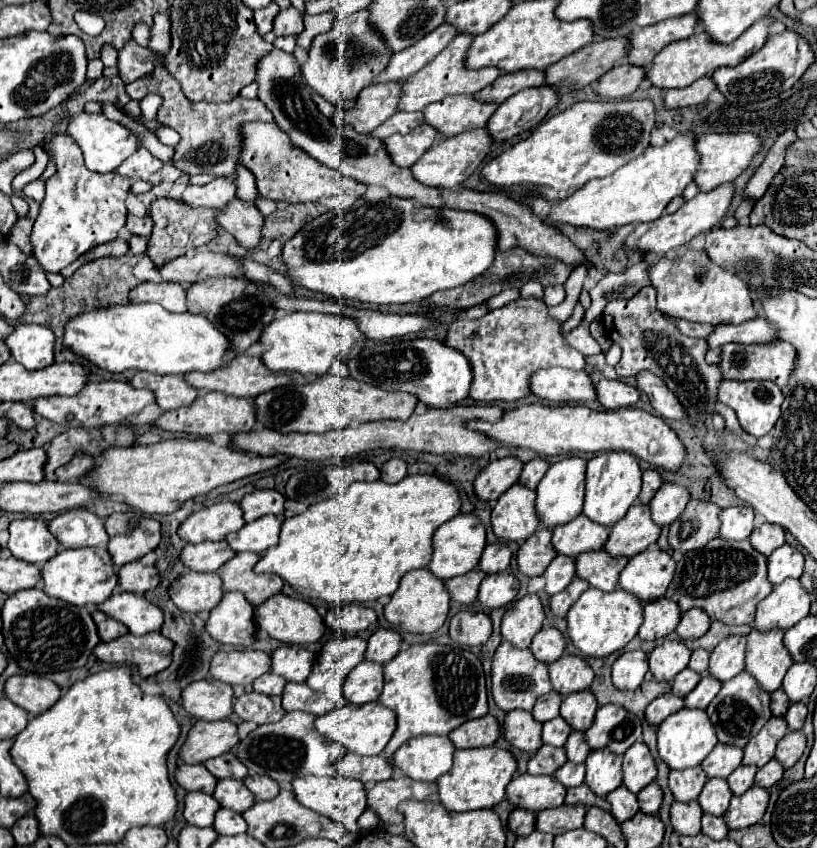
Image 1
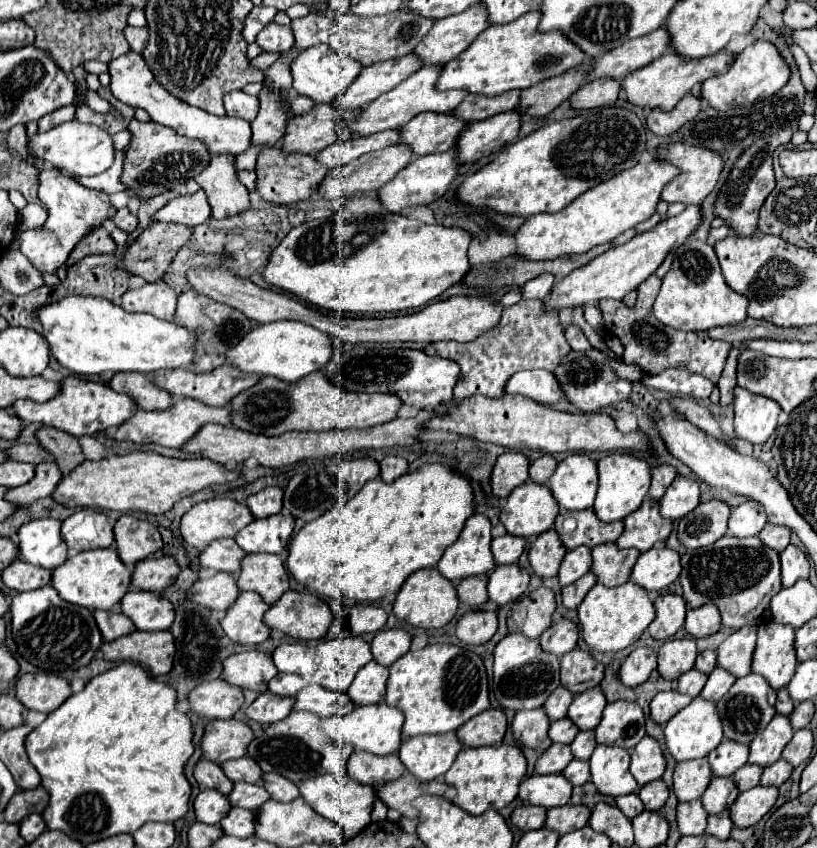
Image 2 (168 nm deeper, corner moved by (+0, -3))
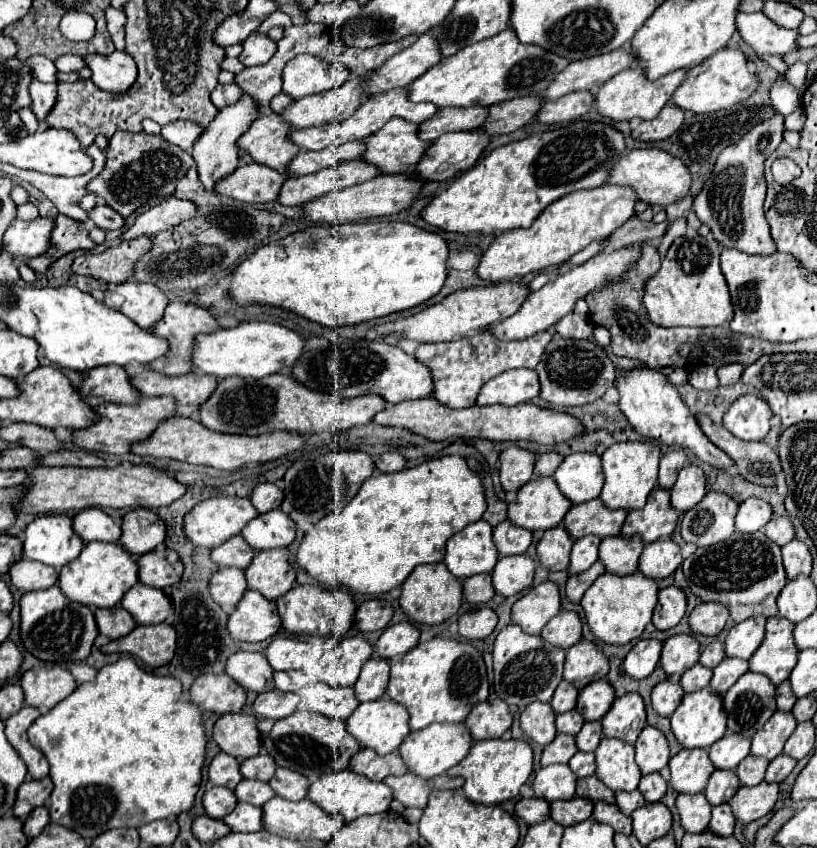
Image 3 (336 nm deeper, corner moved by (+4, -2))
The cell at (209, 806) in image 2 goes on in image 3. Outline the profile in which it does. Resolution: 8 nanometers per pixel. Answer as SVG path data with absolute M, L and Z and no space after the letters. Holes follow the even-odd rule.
M211 786L203 796L203 806L211 818L223 818L225 814L233 812L233 808L237 806L237 798L229 788Z

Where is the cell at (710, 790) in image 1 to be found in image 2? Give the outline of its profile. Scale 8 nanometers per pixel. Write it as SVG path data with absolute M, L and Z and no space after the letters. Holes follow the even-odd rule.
M713 777L705 793L701 795L703 807L709 815L717 815L731 807L731 803L737 799L739 791L731 777Z

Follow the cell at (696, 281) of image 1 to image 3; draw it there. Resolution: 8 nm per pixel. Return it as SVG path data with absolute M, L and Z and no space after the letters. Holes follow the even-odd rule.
M681 236L669 246L661 268L645 282L643 304L653 324L663 328L675 326L721 326L731 322L733 306L727 290L727 282L719 268L719 244L709 236Z

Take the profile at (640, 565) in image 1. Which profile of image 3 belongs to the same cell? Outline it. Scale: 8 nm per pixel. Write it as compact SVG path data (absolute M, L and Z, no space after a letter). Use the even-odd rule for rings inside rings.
M665 538L665 540L657 540L645 546L641 554L639 570L653 580L661 580L661 578L671 576L681 562L683 558L681 558L679 546L671 538Z

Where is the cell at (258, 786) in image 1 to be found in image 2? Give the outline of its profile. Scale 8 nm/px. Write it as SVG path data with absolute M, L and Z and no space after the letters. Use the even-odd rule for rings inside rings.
M265 773L263 775L263 787L265 787L265 791L269 791L269 795L275 801L281 801L281 803L289 803L289 801L299 797L297 785L291 783L289 779L277 775L277 773Z

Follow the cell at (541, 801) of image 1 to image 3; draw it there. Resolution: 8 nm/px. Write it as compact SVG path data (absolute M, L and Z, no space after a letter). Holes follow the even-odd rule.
M551 764L537 772L533 780L533 792L547 802L553 800L571 800L575 796L577 776L569 770L567 764Z

